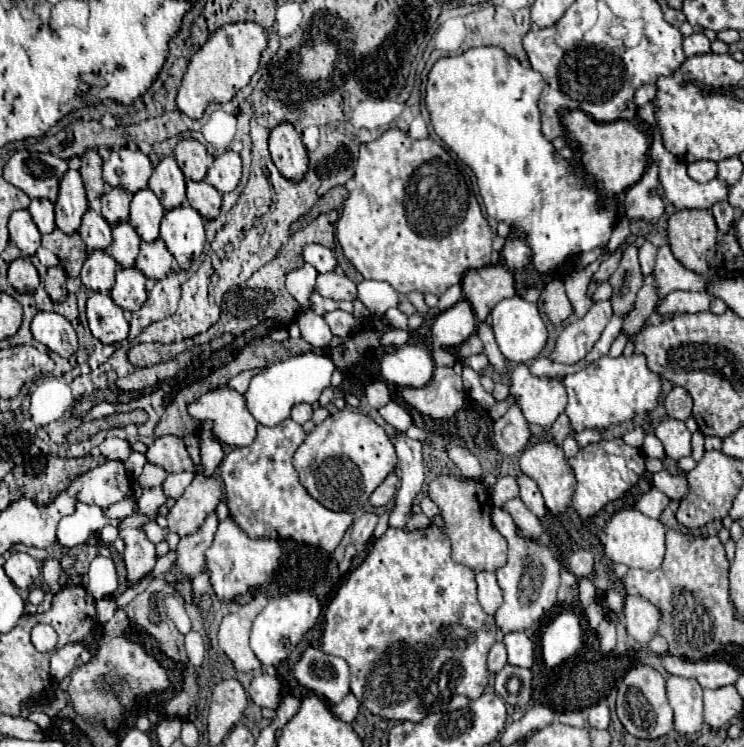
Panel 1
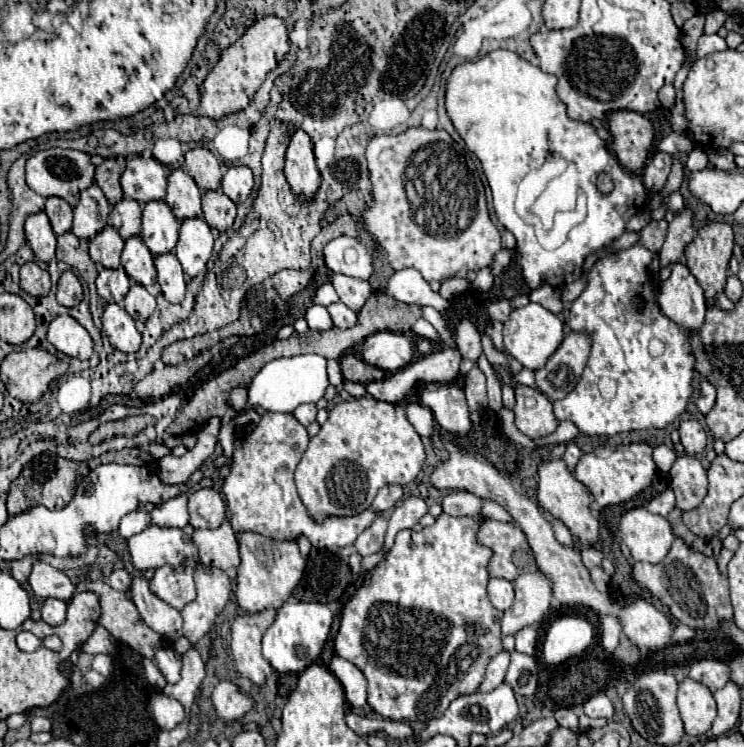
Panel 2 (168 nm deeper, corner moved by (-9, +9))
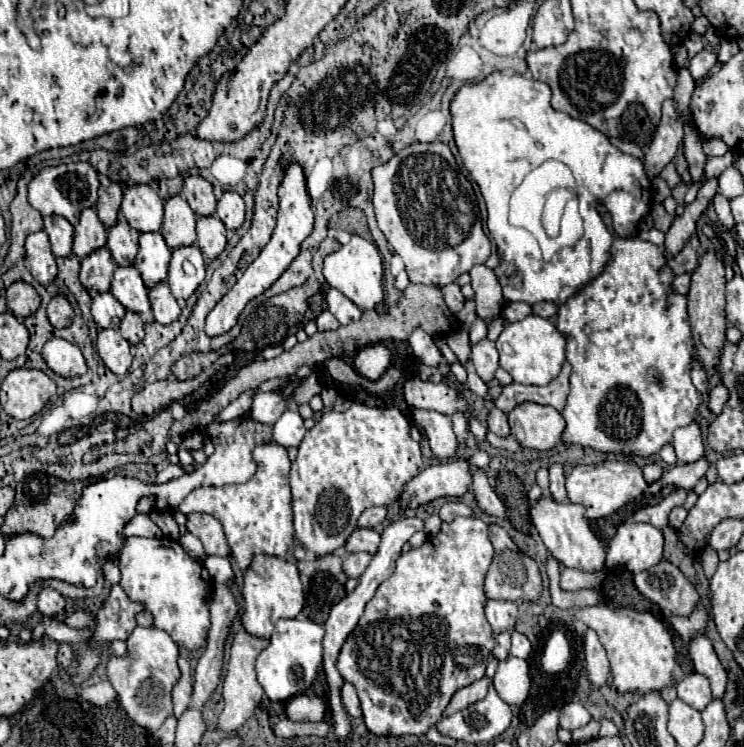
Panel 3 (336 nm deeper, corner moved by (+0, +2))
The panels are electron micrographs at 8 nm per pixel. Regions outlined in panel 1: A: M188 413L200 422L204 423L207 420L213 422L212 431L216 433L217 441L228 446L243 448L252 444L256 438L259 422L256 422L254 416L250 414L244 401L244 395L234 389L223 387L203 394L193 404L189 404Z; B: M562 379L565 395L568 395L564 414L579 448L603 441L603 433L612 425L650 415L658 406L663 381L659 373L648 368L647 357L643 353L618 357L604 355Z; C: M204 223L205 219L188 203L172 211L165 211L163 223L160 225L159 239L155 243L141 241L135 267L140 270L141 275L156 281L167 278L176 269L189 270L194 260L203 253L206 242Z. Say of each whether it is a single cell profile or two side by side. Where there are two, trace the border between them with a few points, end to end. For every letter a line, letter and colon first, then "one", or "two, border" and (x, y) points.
A: one
B: two, border (573, 432), (586, 428), (603, 432)
C: two, border (159, 239), (162, 240), (165, 249), (172, 256), (176, 268)

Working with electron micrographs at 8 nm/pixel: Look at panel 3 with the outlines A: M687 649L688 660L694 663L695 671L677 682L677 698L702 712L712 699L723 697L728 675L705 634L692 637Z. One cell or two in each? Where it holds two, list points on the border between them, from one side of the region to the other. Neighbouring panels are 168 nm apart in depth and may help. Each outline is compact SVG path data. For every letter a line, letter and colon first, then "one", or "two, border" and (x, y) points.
A: two, border (695, 671), (701, 673), (707, 679), (713, 698)

